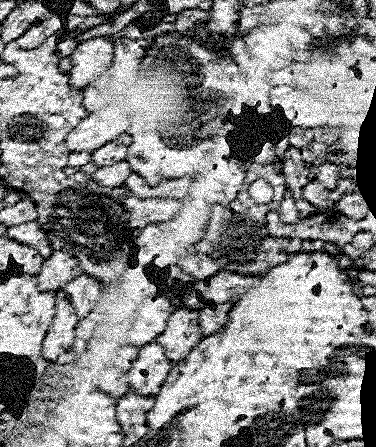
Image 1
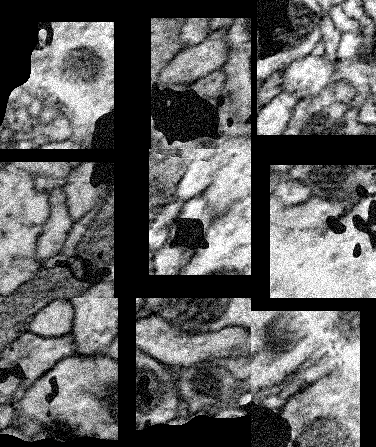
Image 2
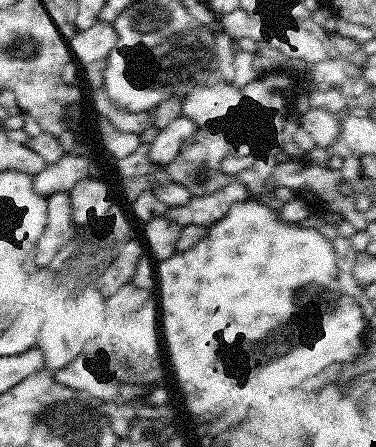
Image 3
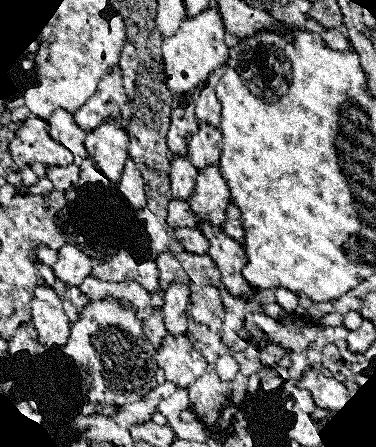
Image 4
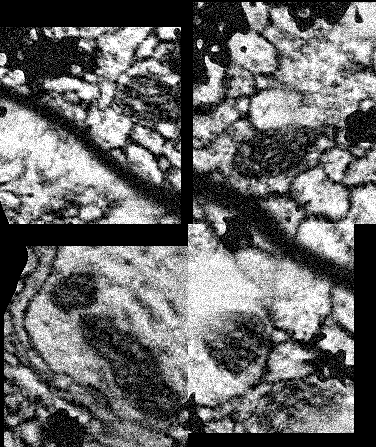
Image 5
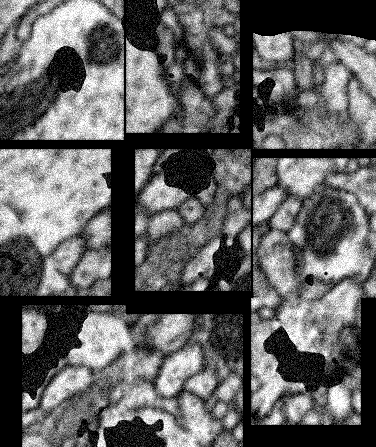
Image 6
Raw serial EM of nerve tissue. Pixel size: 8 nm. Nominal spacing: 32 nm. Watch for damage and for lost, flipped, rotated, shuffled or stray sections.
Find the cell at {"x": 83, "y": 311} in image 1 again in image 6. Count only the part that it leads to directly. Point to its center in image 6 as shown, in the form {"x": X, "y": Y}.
{"x": 179, "y": 325}

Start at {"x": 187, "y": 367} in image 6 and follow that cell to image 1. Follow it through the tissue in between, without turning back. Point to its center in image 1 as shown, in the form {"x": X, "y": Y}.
{"x": 59, "y": 268}

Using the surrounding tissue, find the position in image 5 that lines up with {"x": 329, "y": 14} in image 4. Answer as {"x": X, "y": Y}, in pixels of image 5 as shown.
{"x": 215, "y": 427}

